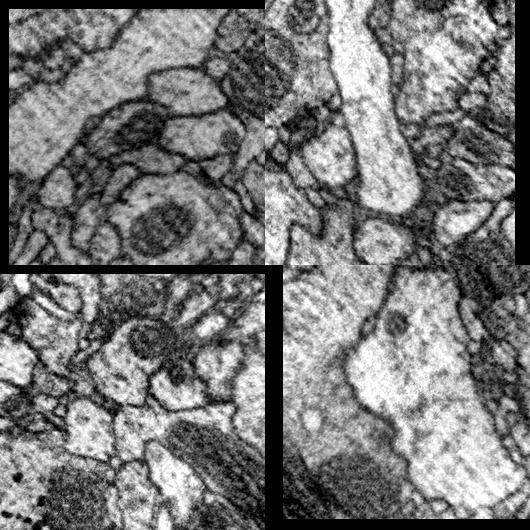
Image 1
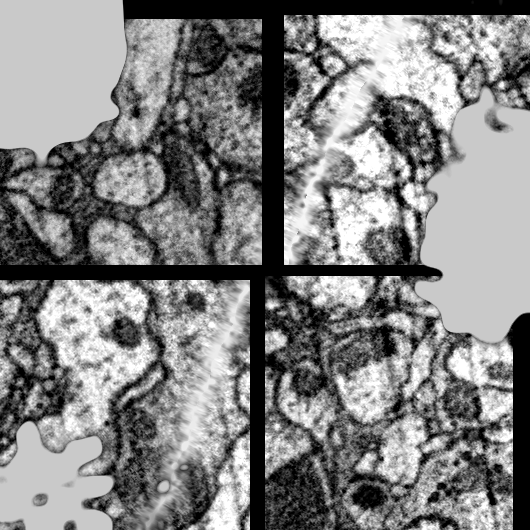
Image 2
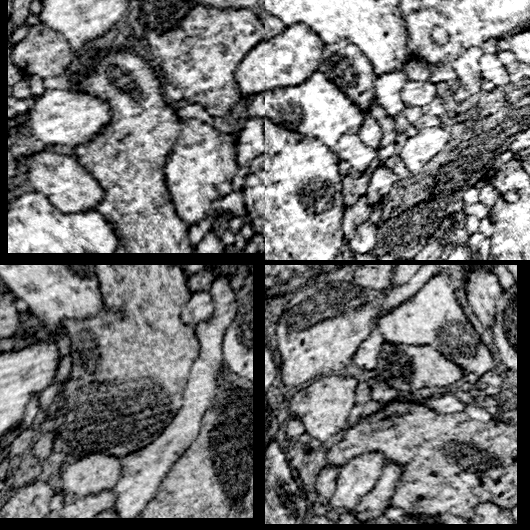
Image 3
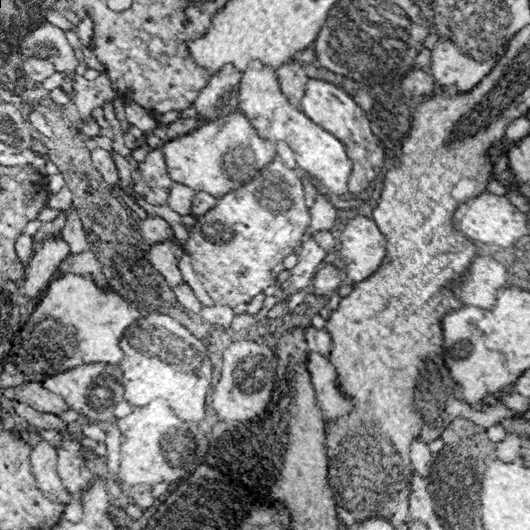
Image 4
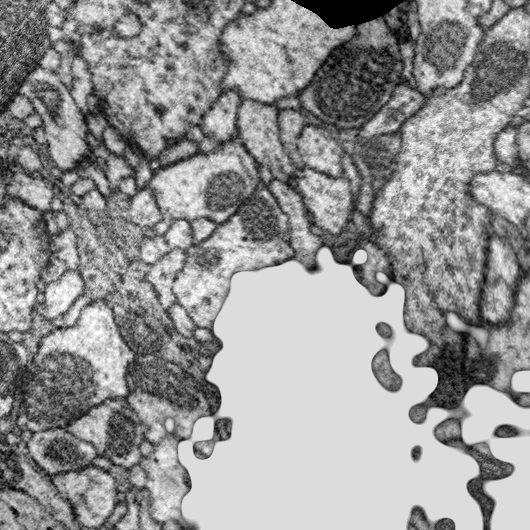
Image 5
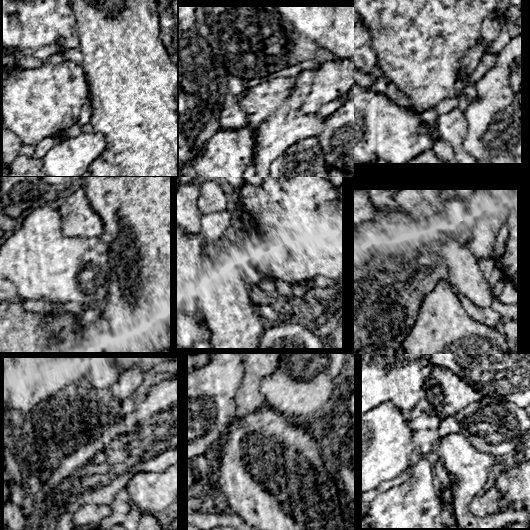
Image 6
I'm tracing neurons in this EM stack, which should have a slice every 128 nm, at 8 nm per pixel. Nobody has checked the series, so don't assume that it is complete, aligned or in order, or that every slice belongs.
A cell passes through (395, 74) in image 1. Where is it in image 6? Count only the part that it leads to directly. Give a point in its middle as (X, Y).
(43, 103)

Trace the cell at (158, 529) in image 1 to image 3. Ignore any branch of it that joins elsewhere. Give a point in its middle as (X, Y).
(245, 351)

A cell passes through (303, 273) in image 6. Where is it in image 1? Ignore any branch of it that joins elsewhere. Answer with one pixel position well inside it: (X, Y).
(181, 226)

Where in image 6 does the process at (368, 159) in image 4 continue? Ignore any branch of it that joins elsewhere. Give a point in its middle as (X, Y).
(261, 100)

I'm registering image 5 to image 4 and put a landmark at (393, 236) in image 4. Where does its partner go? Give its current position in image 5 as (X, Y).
(388, 243)

